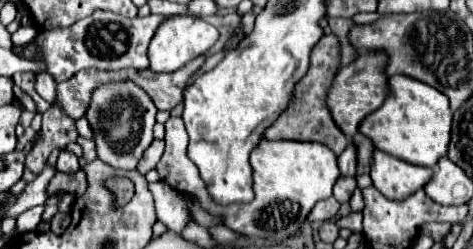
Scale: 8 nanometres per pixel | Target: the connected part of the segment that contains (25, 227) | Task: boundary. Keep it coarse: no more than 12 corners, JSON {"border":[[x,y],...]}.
{"border":[[43,207],[29,209],[17,218],[19,233],[35,231]]}

